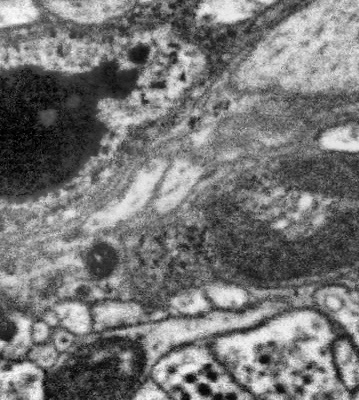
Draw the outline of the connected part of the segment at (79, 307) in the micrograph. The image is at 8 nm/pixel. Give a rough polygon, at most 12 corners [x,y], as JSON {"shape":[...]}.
{"shape":[[70,298],[52,310],[80,338],[94,332],[90,309]]}

